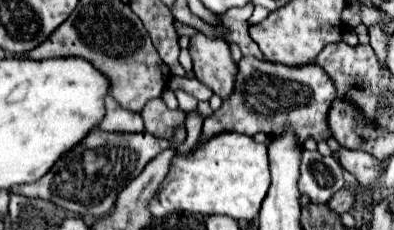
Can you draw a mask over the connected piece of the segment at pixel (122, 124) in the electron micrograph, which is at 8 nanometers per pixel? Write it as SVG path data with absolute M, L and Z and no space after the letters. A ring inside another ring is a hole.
M110 95L104 97L104 105L106 105L106 115L98 123L100 129L114 131L114 133L140 133L140 131L144 131L140 113L132 113L132 111L122 109Z

